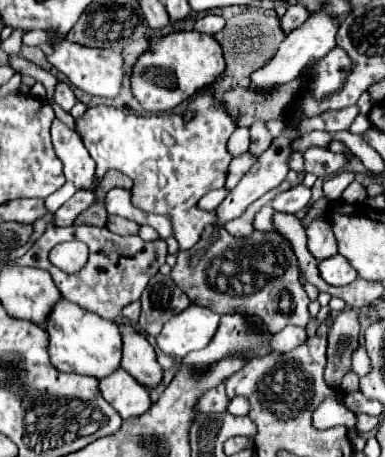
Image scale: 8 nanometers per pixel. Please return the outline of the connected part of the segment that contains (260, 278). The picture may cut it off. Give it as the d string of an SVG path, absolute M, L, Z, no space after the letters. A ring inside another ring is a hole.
M207 226L201 232L201 240L195 250L177 254L177 264L171 270L171 278L193 304L207 306L219 314L249 310L263 318L273 334L287 324L307 326L309 322L309 296L299 282L297 256L293 254L291 244L277 230L253 230L247 238L235 238L225 228L217 232L217 228ZM197 250L205 250L205 256L201 256L197 266L189 266L189 260Z

